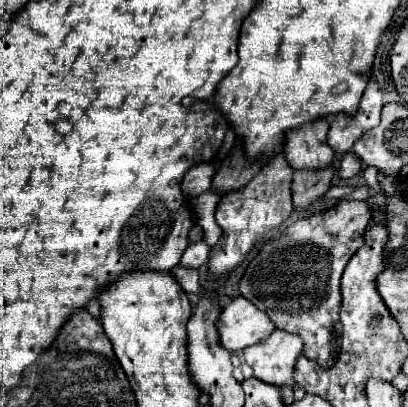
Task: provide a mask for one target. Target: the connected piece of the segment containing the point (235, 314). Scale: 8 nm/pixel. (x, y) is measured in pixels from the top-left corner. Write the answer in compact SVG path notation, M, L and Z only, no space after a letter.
M244 296L234 298L222 310L216 326L220 332L220 344L232 352L244 350L254 342L262 342L276 328L268 314L258 310Z

